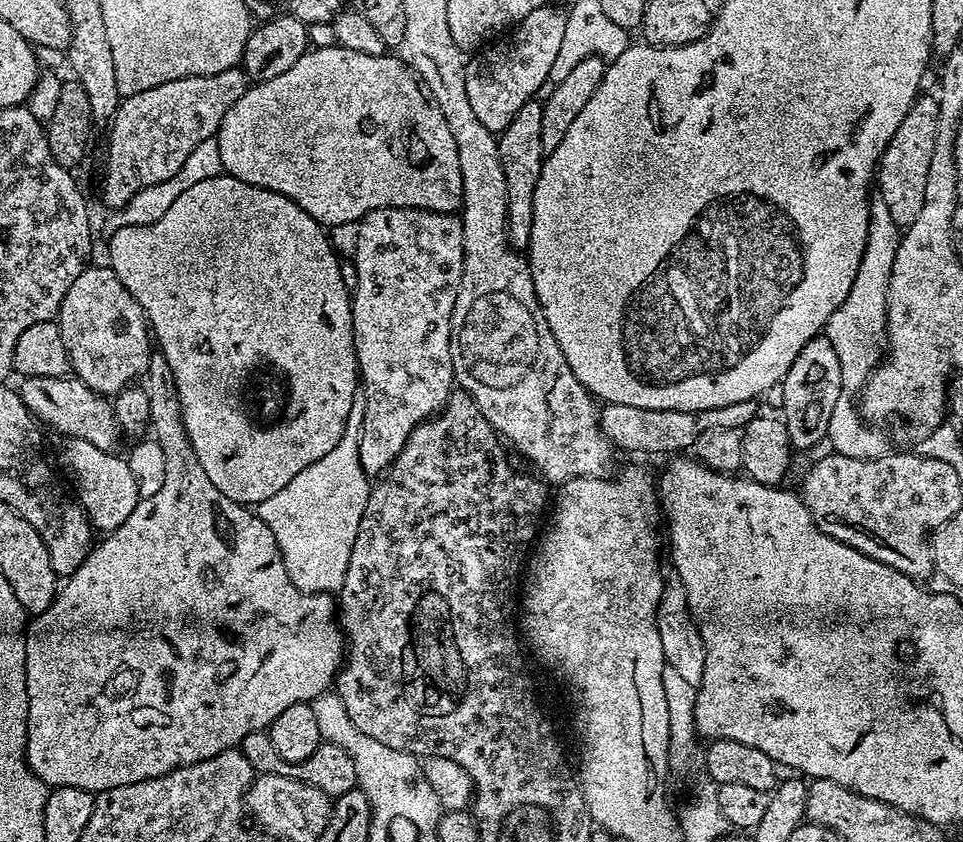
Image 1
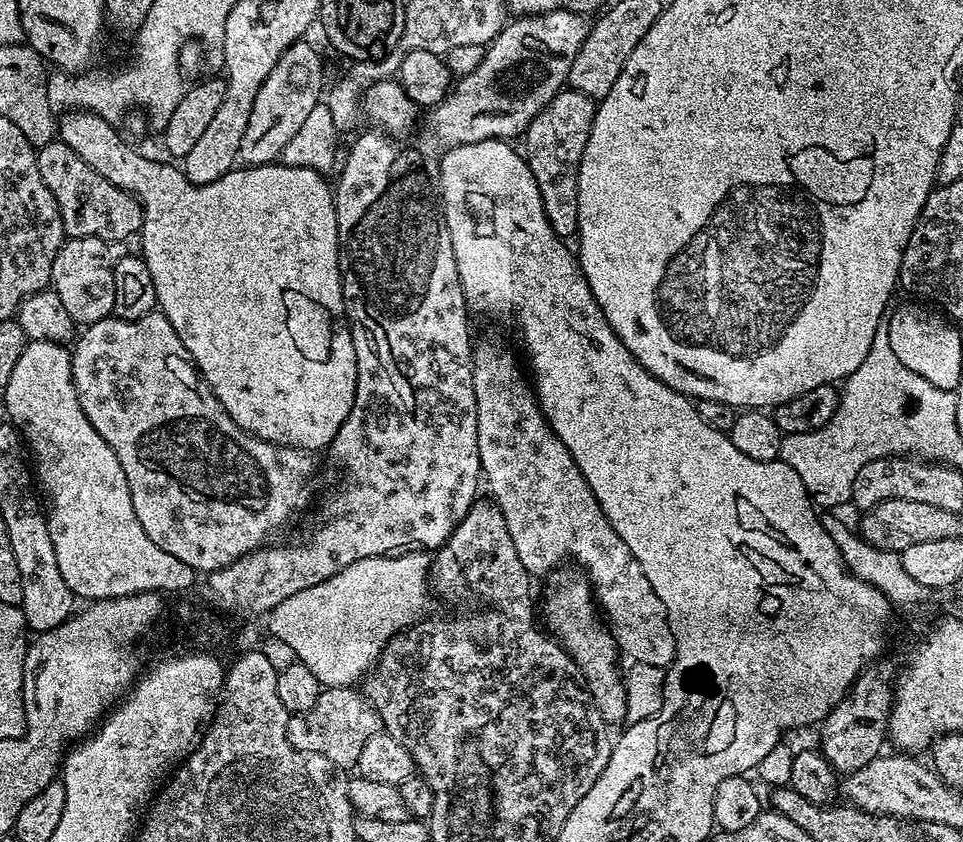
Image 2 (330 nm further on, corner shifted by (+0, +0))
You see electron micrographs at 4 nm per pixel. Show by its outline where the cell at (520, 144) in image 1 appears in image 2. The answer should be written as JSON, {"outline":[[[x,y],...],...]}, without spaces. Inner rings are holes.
{"outline":[[[561,90],[543,110],[528,123],[522,135],[522,155],[542,198],[544,213],[552,232],[561,238],[575,237],[578,232],[578,198],[576,179],[582,154],[596,117],[597,101],[581,92]]]}

